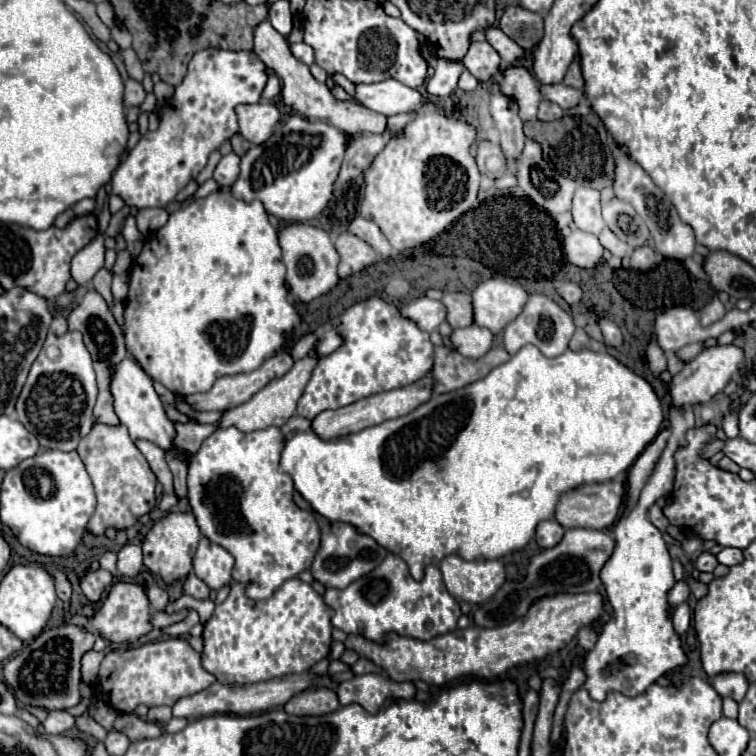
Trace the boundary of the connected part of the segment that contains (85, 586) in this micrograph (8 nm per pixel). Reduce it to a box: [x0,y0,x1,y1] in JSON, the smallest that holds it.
[80,569,112,603]

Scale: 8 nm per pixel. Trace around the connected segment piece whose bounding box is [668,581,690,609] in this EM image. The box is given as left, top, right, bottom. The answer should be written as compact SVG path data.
M684 581L676 583L676 587L674 587L674 589L670 591L670 595L668 595L668 599L672 601L670 609L674 609L674 605L678 605L678 603L684 603L684 601L688 599L688 595L690 595L690 587L688 587Z

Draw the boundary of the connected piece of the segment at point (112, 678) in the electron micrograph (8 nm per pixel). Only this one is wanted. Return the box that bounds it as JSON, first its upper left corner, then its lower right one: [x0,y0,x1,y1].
[96,637,216,713]

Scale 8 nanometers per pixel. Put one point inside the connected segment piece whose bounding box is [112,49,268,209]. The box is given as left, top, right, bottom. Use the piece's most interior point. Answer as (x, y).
(200, 116)

